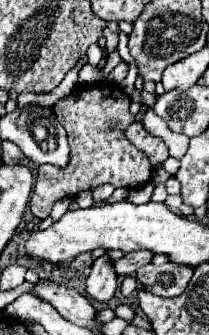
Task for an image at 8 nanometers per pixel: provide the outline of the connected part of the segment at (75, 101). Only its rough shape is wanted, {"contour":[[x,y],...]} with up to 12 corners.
{"contour":[[115,82],[55,102],[71,162],[37,168],[29,201],[57,200],[101,184],[137,188],[153,166],[125,138],[135,122]]}

